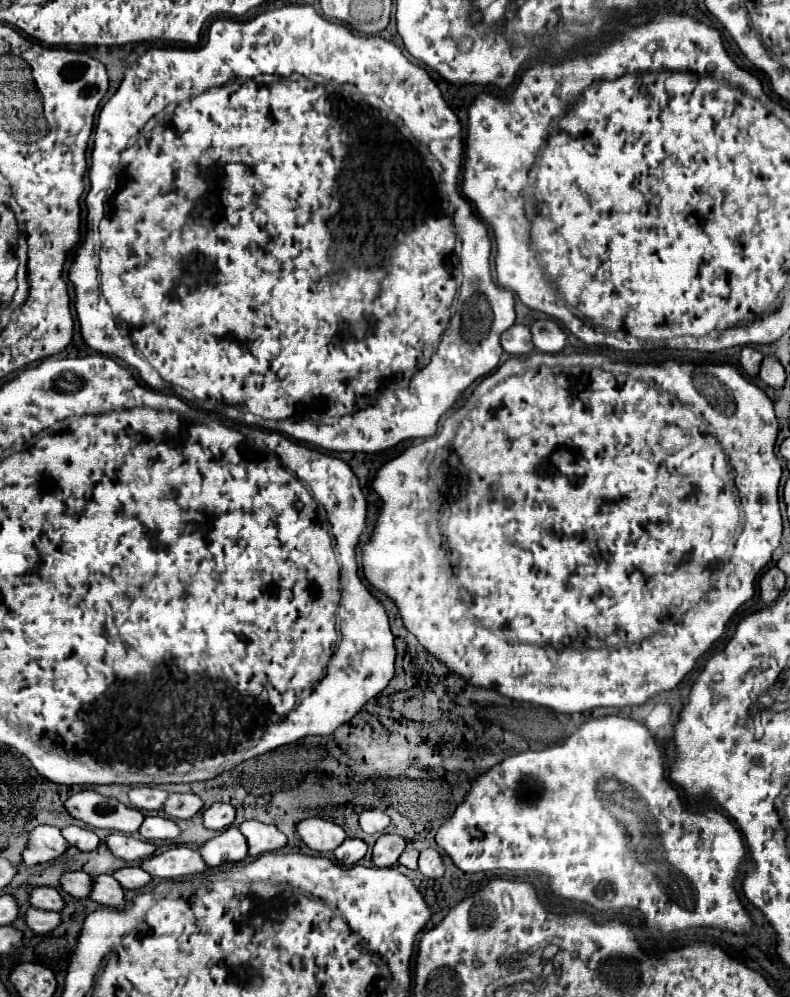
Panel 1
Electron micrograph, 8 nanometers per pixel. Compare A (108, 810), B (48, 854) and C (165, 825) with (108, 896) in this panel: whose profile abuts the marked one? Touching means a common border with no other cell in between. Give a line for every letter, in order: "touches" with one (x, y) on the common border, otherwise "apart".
A: apart
B: apart
C: apart

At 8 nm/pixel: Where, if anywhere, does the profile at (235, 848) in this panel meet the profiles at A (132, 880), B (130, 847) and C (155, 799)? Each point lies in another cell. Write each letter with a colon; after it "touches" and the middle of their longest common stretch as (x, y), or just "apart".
A: apart
B: apart
C: apart

